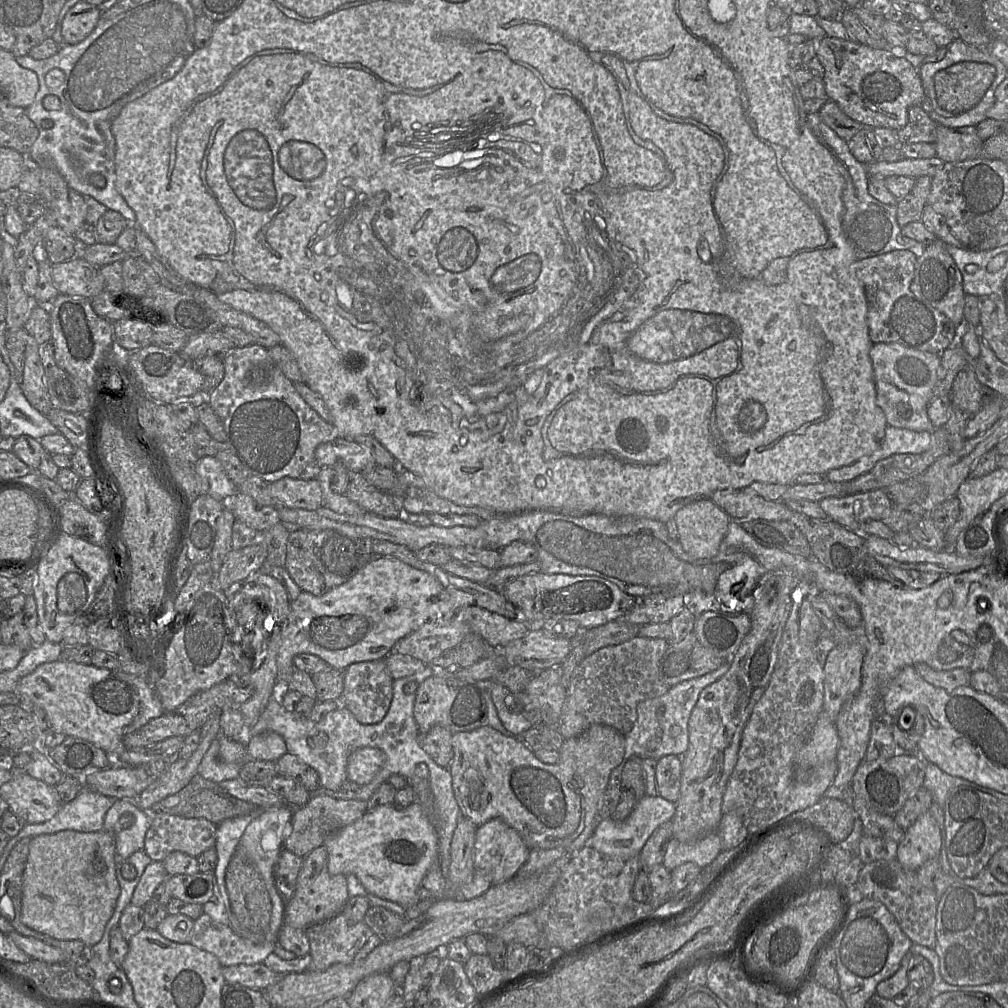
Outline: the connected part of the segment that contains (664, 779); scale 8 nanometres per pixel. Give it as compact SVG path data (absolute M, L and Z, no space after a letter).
M667 755L657 761L655 782L657 793L662 798L676 803L680 794L681 760L675 755Z

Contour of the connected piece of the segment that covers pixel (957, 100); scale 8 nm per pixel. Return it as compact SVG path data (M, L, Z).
M963 61L938 71L934 86L938 104L961 114L976 106L995 79L996 68L988 63Z

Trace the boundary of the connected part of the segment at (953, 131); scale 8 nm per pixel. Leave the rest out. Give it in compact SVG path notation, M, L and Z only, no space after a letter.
M938 125L936 129L936 157L944 162L974 159L981 156L983 141L975 126L950 128Z

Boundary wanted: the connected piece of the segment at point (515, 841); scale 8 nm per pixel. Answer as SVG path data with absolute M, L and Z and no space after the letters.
M499 818L477 827L473 848L473 864L477 874L490 877L492 885L502 884L514 878L528 858L529 849L516 830Z

